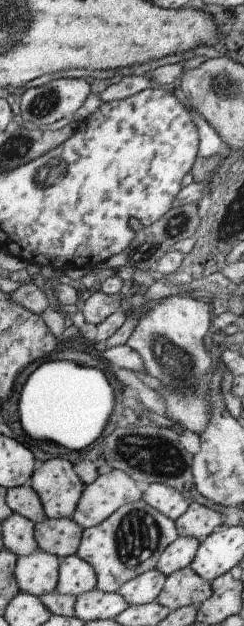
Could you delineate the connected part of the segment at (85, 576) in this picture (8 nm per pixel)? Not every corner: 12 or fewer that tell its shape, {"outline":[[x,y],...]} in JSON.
{"outline":[[73,555],[61,560],[57,590],[79,597],[98,589],[97,569]]}

